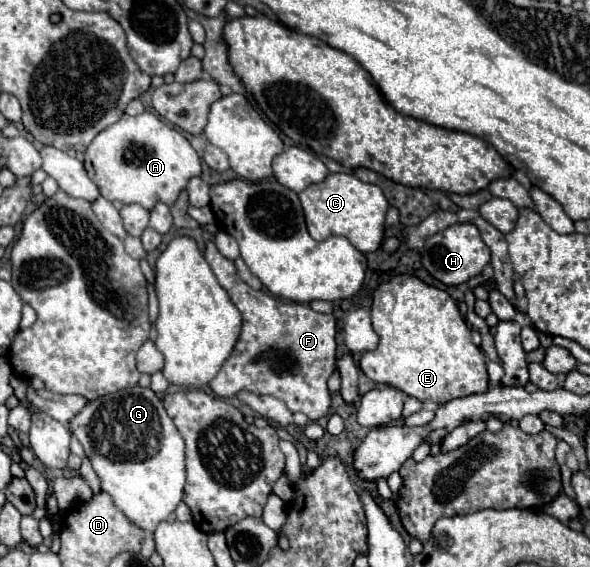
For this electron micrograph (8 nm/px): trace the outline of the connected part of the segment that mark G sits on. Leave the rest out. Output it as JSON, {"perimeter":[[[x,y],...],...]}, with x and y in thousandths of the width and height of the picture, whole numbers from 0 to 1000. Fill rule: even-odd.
{"perimeter":[[[214,684],[197,695],[183,695],[176,702],[156,705],[142,716],[142,723],[122,737],[119,758],[142,787],[146,804],[156,815],[159,832],[173,850],[173,864],[190,875],[190,885],[210,910],[247,938],[261,938],[271,921],[278,921],[305,889],[315,852],[312,818],[314,781],[298,758],[292,737],[281,730],[275,709],[254,684]]]}

